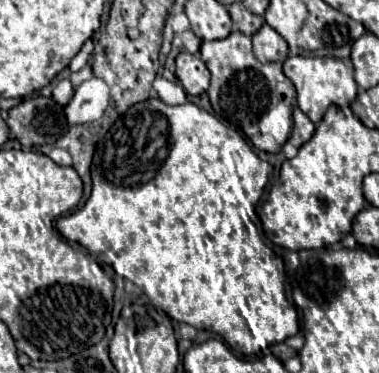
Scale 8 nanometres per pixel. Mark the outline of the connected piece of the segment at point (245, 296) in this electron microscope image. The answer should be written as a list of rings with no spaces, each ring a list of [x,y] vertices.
[[[153,97],[153,99],[141,101],[141,103],[135,103],[133,107],[129,107],[115,121],[115,125],[107,131],[107,135],[97,143],[93,163],[91,163],[91,179],[93,179],[91,197],[79,211],[59,217],[57,229],[67,241],[77,241],[79,245],[83,245],[98,262],[113,265],[117,275],[133,281],[149,297],[152,306],[165,311],[171,319],[193,325],[195,329],[203,329],[203,331],[221,335],[223,341],[227,341],[227,345],[231,345],[231,349],[235,349],[235,353],[239,353],[239,355],[247,355],[247,357],[259,355],[273,343],[281,343],[287,337],[297,335],[297,331],[299,331],[297,309],[295,309],[295,305],[291,305],[287,301],[285,295],[283,260],[263,243],[260,229],[254,222],[260,221],[256,215],[255,205],[261,201],[265,183],[268,182],[271,171],[271,165],[267,161],[261,161],[255,155],[255,151],[243,139],[243,135],[239,135],[236,130],[223,123],[219,117],[215,117],[215,114],[207,112],[205,109],[199,109],[195,103],[167,105],[161,99]]]

